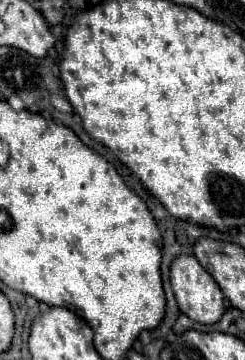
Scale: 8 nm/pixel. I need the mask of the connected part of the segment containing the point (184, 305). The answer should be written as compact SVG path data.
M179 256L173 262L171 284L173 284L173 292L175 292L175 298L177 298L179 310L199 324L215 324L215 322L221 320L223 312L227 310L227 302L225 302L221 288L211 278L211 274L197 262L195 256Z

